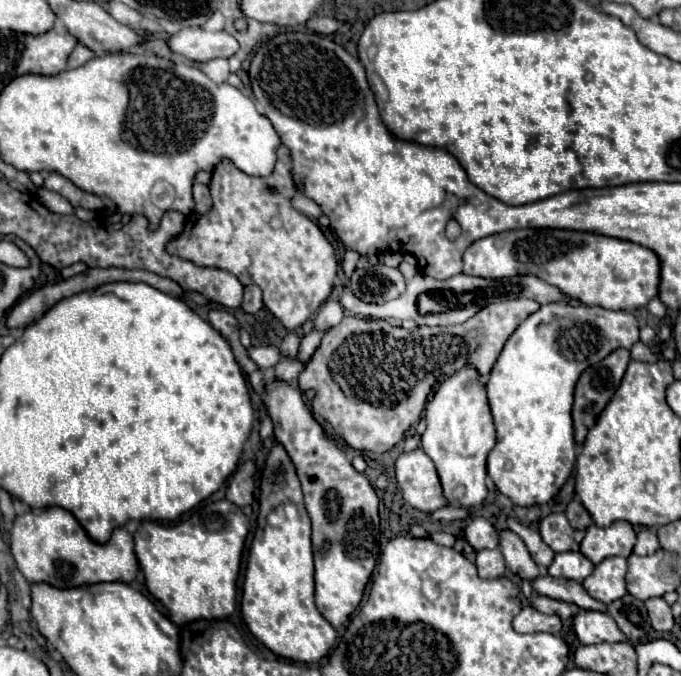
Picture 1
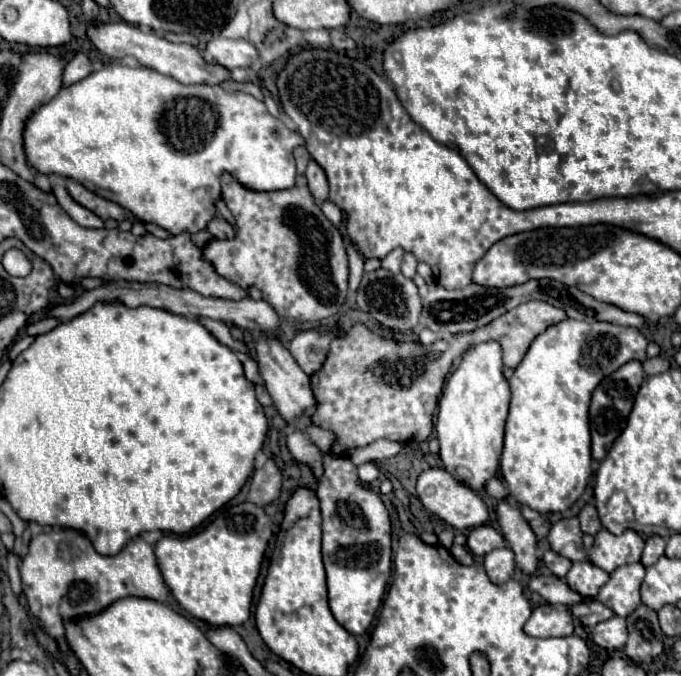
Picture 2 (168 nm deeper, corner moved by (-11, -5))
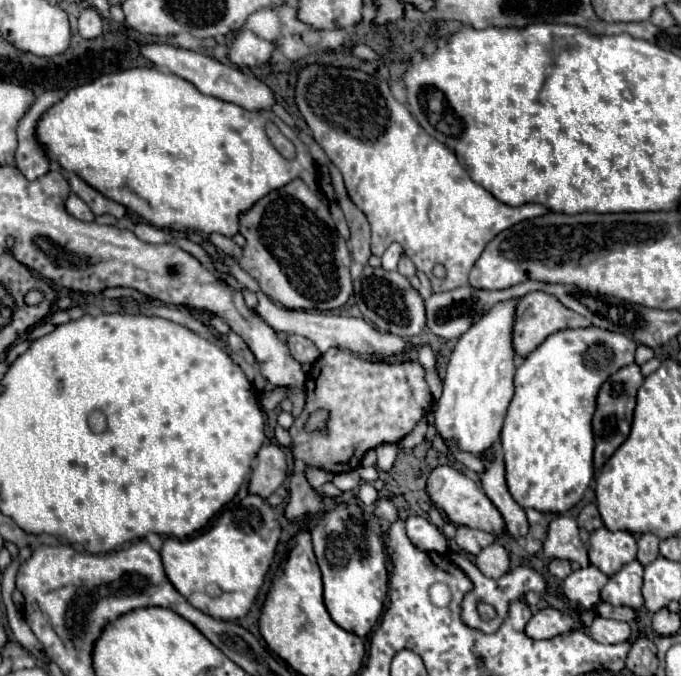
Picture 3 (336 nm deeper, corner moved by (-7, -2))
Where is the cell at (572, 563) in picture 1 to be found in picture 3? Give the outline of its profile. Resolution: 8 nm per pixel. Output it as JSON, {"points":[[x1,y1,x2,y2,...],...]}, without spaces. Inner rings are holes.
{"points":[[587,566,571,572,563,580,563,592,569,600,577,602,579,606,593,608,599,602,599,592,605,584,607,584,607,576,599,568]]}

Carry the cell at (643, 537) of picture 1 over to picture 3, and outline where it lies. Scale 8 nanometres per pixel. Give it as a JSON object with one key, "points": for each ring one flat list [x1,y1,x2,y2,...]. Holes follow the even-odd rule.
{"points":[[641,534,639,540,639,552,637,552,637,560,645,566,649,562,653,562,659,556,659,538,655,534]]}

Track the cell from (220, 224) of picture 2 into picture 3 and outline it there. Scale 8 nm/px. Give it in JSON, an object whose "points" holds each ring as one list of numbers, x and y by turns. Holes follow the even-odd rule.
{"points":[[211,234,209,240,211,240,219,250,223,250,225,254,229,254,229,256,233,256,233,258,239,258,241,248,239,248,229,236,223,236,223,234]]}

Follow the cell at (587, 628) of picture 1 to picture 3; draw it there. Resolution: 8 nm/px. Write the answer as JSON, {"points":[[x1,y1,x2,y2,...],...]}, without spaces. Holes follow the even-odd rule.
{"points":[[595,618,589,630,591,638,601,644,619,644,627,642,631,638,631,626,627,622,619,620,607,620,607,618]]}

